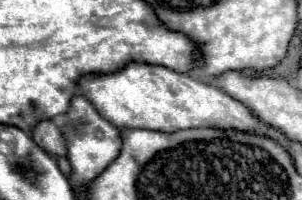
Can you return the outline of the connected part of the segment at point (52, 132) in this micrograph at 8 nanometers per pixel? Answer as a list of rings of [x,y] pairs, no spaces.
[[[40,121],[32,129],[32,139],[46,153],[50,153],[54,157],[66,157],[66,137],[52,121]]]

